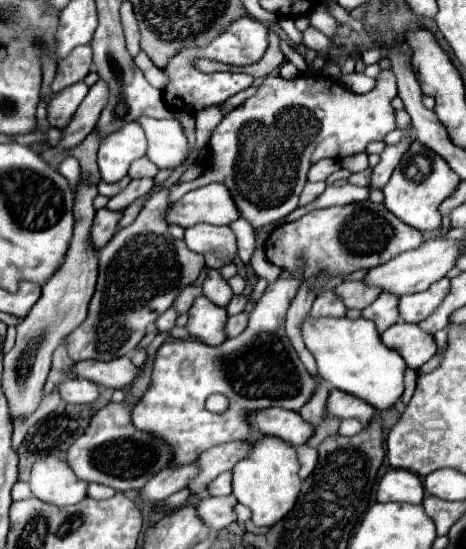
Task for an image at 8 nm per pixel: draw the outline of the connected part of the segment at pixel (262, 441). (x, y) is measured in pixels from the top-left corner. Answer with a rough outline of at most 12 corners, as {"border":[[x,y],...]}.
{"border":[[251,442],[233,466],[233,496],[273,526],[301,490],[295,446]]}

